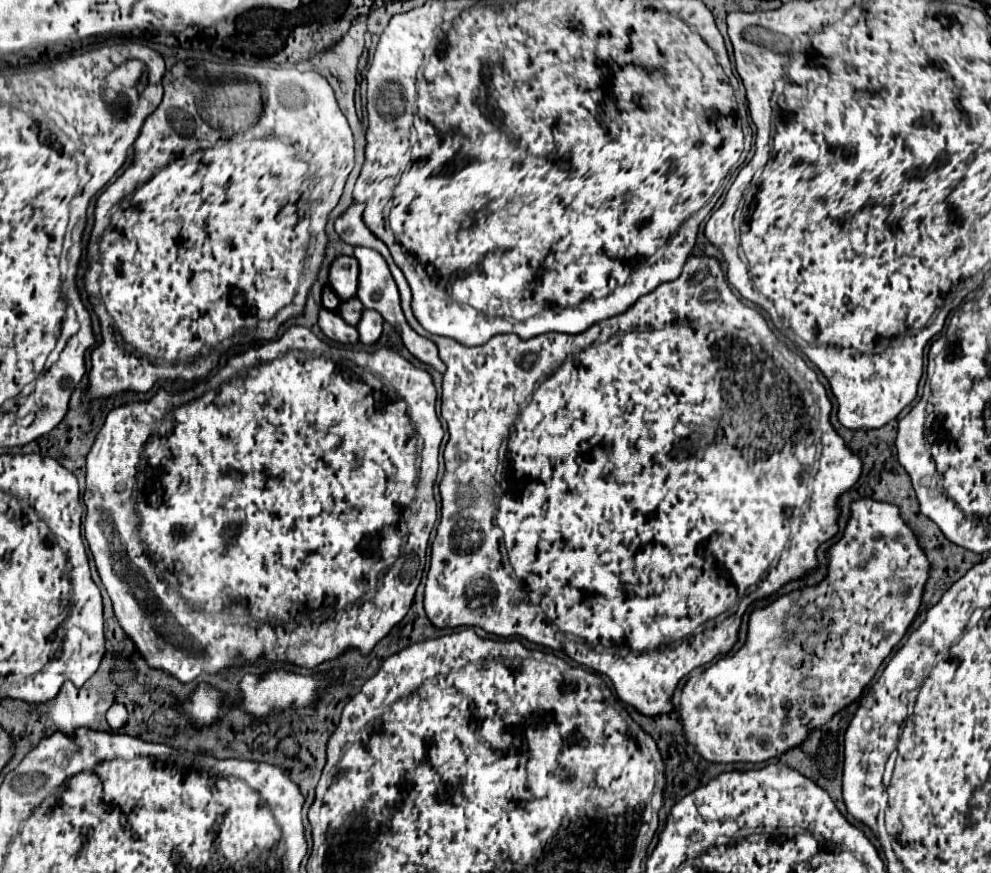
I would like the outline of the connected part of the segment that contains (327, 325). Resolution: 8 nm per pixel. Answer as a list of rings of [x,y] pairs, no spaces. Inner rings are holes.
[[[320,310],[320,318],[318,318],[318,326],[322,328],[322,332],[332,340],[332,342],[340,342],[340,344],[358,344],[358,330],[354,326],[348,326],[346,322],[342,322],[342,318],[336,312],[330,310]]]

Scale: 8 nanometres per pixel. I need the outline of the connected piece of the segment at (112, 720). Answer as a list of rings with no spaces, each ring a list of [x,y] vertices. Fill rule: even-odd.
[[[114,704],[114,706],[108,710],[106,718],[108,718],[110,728],[112,728],[112,730],[118,730],[118,728],[122,728],[122,726],[126,724],[128,712],[126,712],[126,708],[124,708],[122,704]]]

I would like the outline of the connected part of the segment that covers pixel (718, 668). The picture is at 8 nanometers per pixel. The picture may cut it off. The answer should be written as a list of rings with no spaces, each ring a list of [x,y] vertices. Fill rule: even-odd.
[[[860,498],[850,502],[850,518],[844,534],[828,548],[826,558],[828,576],[816,586],[805,588],[799,603],[816,602],[818,606],[826,608],[826,604],[832,602],[832,608],[824,614],[828,634],[820,632],[818,624],[810,624],[814,620],[804,620],[798,626],[796,640],[802,644],[802,648],[798,648],[796,640],[784,634],[784,620],[790,612],[791,595],[781,595],[774,602],[752,610],[746,642],[736,654],[720,658],[704,672],[692,676],[682,688],[682,734],[694,752],[698,752],[704,760],[712,764],[760,764],[772,758],[780,758],[788,750],[802,746],[810,732],[830,722],[830,716],[842,712],[862,696],[864,688],[870,684],[884,658],[912,626],[922,604],[926,578],[930,578],[930,560],[926,558],[922,546],[918,546],[916,534],[902,520],[900,508],[896,504],[880,502],[874,498]],[[806,650],[812,650],[816,656],[812,660],[810,672],[802,674],[800,664],[804,662]]]

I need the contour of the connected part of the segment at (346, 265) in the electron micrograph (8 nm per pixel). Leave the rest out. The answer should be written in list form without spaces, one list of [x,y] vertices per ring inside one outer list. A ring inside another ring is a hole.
[[[338,256],[330,268],[330,286],[340,300],[356,298],[358,292],[358,262],[350,256]]]

